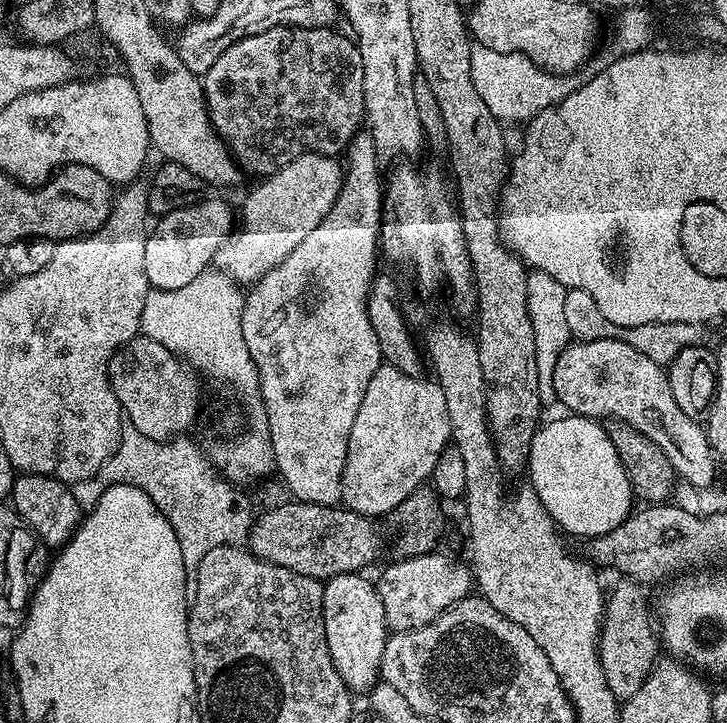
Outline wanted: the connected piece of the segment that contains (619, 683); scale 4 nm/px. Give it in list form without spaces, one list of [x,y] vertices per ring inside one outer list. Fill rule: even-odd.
[[[636,582],[624,583],[628,584],[620,584],[607,593],[599,642],[606,686],[610,686],[610,694],[614,694],[617,702],[629,700],[638,692],[638,686],[652,673],[656,648],[658,652],[658,628],[650,611],[650,600],[644,597],[645,589]]]

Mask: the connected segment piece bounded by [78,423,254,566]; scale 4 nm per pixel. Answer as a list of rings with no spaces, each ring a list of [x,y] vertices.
[[[125,423],[118,450],[105,462],[99,474],[80,483],[78,495],[81,505],[91,510],[110,486],[138,486],[138,490],[150,494],[154,506],[162,510],[174,534],[178,534],[178,546],[182,546],[185,565],[195,566],[202,554],[214,550],[214,546],[247,545],[254,511],[244,493],[247,491],[237,490],[224,479],[208,459],[205,449],[188,439],[192,438],[173,438],[167,442],[151,440],[133,424]]]

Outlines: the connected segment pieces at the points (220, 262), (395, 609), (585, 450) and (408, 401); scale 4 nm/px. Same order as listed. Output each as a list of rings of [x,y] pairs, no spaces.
[[[307,152],[276,172],[263,177],[257,183],[260,185],[245,198],[244,209],[241,212],[239,209],[238,227],[216,251],[215,267],[241,286],[251,286],[261,280],[267,272],[274,270],[274,266],[278,266],[278,262],[282,262],[282,258],[286,258],[290,250],[295,250],[304,241],[306,234],[310,234],[310,230],[314,230],[314,226],[318,226],[318,222],[322,222],[322,218],[330,214],[330,206],[334,206],[344,181],[344,168],[341,161],[340,164],[338,161],[336,156]]]
[[[433,550],[421,556],[405,556],[396,561],[375,581],[378,598],[382,598],[382,610],[392,632],[405,632],[421,628],[438,618],[453,604],[473,591],[474,577],[471,567],[460,560],[443,556],[440,550]]]
[[[564,414],[560,424],[556,420],[547,424],[548,421],[543,425],[542,430],[537,430],[534,434],[528,455],[526,476],[532,479],[529,480],[530,486],[538,494],[542,506],[546,506],[546,510],[552,515],[553,522],[569,537],[572,535],[587,538],[606,534],[616,527],[619,521],[628,519],[634,508],[632,484],[622,466],[618,450],[608,436],[607,427],[599,419],[575,414]]]
[[[381,363],[380,369],[370,378],[370,386],[366,386],[366,395],[362,398],[362,406],[358,406],[358,415],[354,418],[354,427],[350,429],[350,442],[346,450],[346,466],[342,470],[343,507],[349,508],[369,518],[387,517],[396,511],[396,507],[410,494],[421,491],[420,484],[429,479],[438,462],[438,454],[449,447],[452,439],[450,430],[450,414],[446,414],[446,394],[442,394],[442,386],[435,379],[424,380],[420,376],[411,376],[398,370],[393,364]]]

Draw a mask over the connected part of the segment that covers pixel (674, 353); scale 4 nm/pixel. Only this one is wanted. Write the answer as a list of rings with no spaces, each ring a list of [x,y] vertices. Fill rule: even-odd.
[[[577,288],[568,289],[565,313],[573,341],[621,340],[630,346],[634,346],[634,350],[646,354],[646,358],[650,358],[655,364],[661,366],[671,364],[674,358],[678,358],[678,354],[682,354],[682,350],[686,350],[690,346],[701,346],[705,343],[705,325],[694,322],[654,322],[637,328],[614,326],[614,322],[607,320],[602,314],[602,310],[598,310],[594,298],[590,298],[590,294],[586,294],[586,290],[578,290]]]

